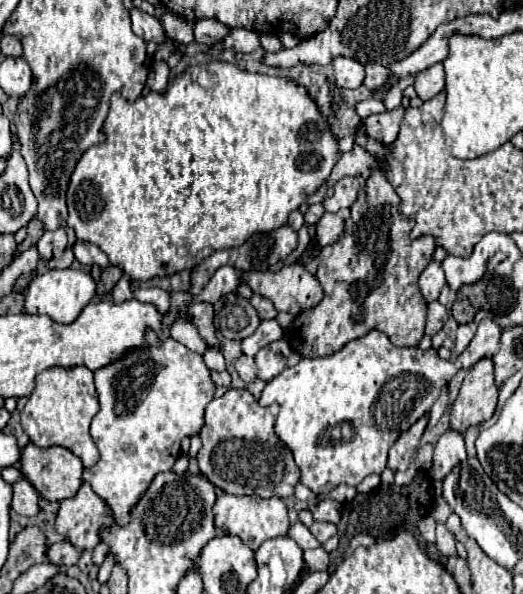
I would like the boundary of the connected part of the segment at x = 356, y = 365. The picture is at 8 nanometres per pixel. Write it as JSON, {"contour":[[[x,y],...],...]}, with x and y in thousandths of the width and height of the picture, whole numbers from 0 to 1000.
{"contour":[[[922,537],[914,561],[887,594],[868,608],[849,608],[834,598],[830,588],[803,591],[799,584],[757,584],[727,557],[707,557],[696,567],[669,574],[650,591],[623,601],[585,601],[562,618],[547,618],[532,635],[509,645],[497,682],[532,678],[535,695],[528,705],[528,732],[558,759],[562,776],[574,790],[574,813],[585,816],[604,833],[623,833],[650,813],[685,816],[696,803],[711,796],[730,796],[738,790],[742,756],[776,726],[792,715],[837,672],[845,652],[872,631],[883,618],[902,618],[922,601],[941,601],[952,594],[956,567],[964,554],[941,537]]]}

